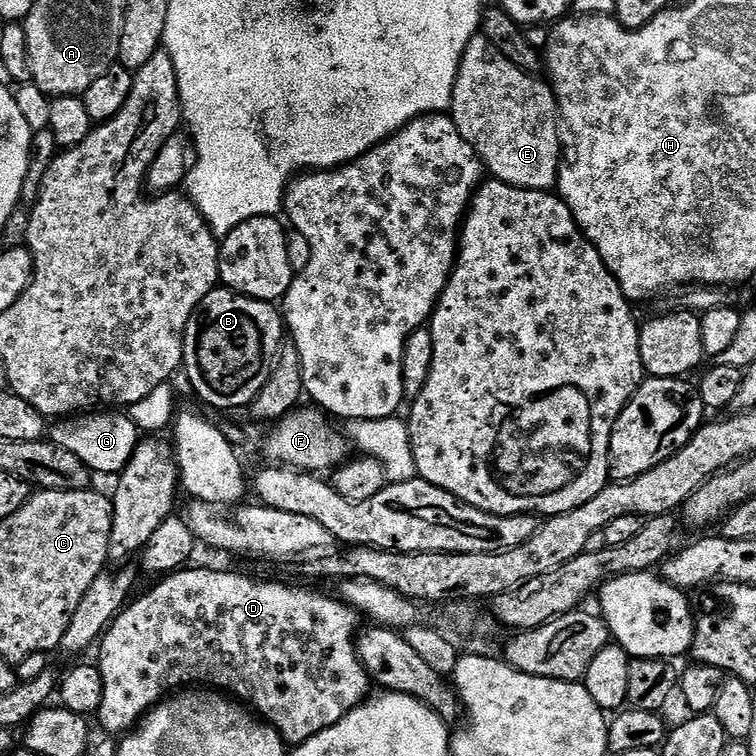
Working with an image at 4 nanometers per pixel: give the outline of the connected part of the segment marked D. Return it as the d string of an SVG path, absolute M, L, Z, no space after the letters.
M191 568L163 577L157 583L160 585L150 589L141 600L134 601L135 599L133 599L116 616L99 641L98 667L102 676L102 700L98 719L106 731L127 734L139 725L151 708L155 708L169 694L175 693L185 686L211 686L225 694L231 694L237 701L251 706L271 727L279 732L285 745L295 746L305 744L324 728L337 724L345 714L352 712L369 695L368 673L364 671L362 662L356 653L356 637L362 620L350 605L342 603L335 595L326 596L320 592L311 592L308 588L291 588L288 584L255 584L250 577L239 576L236 572L211 572L208 568Z

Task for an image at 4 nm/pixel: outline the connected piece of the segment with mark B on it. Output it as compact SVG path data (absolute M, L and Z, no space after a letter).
M217 286L209 296L202 298L184 331L183 375L188 375L188 384L202 403L212 408L247 409L267 382L268 372L282 348L280 339L285 339L285 336L286 325L281 309L275 303L241 296L230 288Z

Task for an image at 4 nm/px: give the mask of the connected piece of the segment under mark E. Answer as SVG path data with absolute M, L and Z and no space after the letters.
M483 35L473 36L460 59L459 72L452 86L448 115L493 179L516 188L549 191L559 181L559 166L562 162L560 130L555 124L556 96L547 81L533 81L525 72L527 71L519 65L499 58Z

